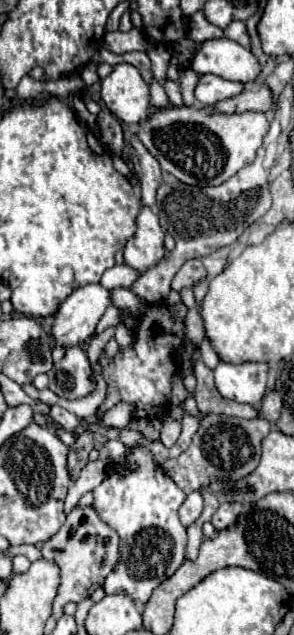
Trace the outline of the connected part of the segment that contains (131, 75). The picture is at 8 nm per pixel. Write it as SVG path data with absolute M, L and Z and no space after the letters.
M126 63L114 65L114 71L106 79L102 79L102 99L104 99L106 107L120 121L124 121L128 125L138 125L150 113L150 89L144 83L144 79L140 77L138 69L132 65L126 65Z

